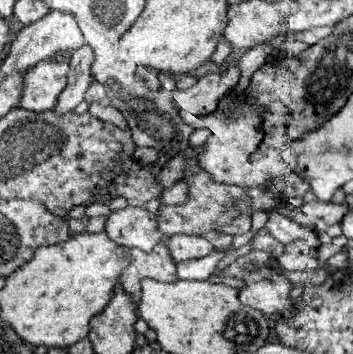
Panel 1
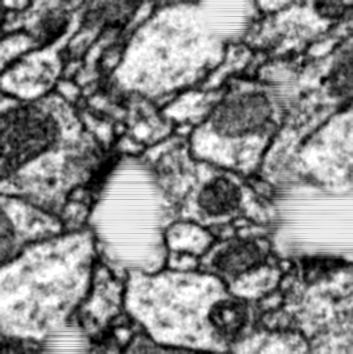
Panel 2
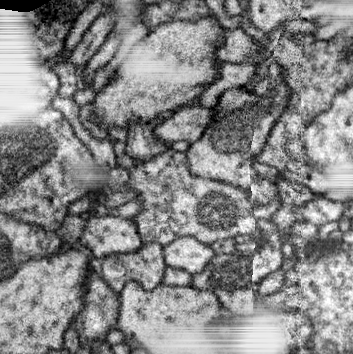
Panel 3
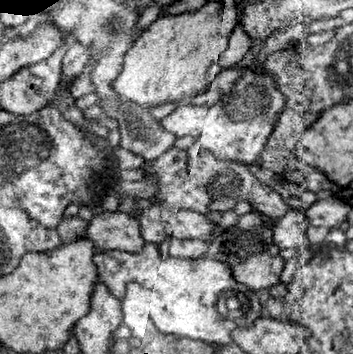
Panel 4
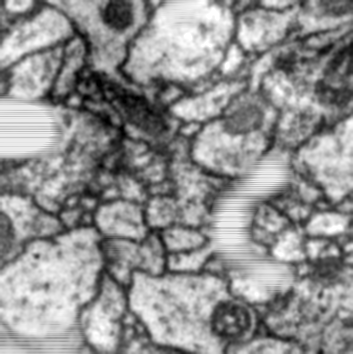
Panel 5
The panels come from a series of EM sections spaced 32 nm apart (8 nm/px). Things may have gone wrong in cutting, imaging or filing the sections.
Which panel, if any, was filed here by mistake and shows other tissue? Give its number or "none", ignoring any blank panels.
none

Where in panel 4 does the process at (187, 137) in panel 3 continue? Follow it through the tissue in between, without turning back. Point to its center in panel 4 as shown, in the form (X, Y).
(186, 121)

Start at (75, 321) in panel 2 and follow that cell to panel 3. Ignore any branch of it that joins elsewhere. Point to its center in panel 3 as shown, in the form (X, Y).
(72, 341)

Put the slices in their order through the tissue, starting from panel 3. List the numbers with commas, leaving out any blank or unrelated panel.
3, 2, 4, 5, 1

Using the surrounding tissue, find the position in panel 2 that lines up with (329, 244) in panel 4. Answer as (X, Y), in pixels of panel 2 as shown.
(326, 257)

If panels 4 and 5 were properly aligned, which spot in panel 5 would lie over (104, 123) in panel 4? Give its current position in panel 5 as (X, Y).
(107, 110)

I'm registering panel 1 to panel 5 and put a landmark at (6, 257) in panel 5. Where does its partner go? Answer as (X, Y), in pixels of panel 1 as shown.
(15, 264)

